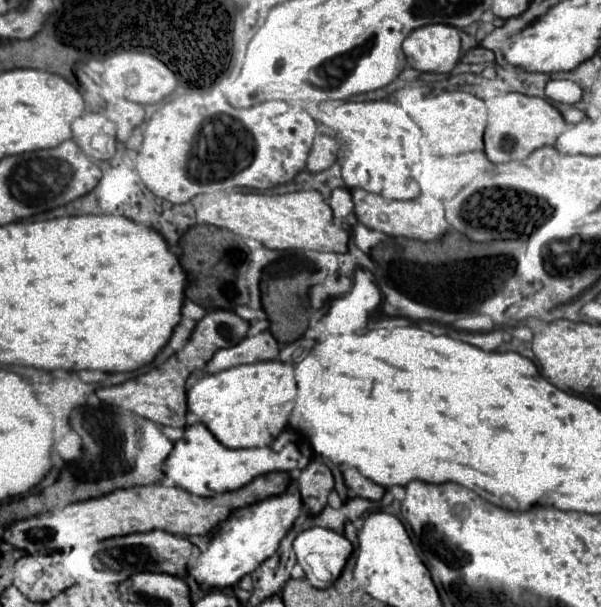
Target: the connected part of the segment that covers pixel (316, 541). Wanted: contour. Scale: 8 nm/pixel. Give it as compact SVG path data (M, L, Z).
M323 527L301 531L293 541L293 549L299 565L307 571L309 583L317 589L323 589L323 581L334 582L353 553L353 545L345 535Z

